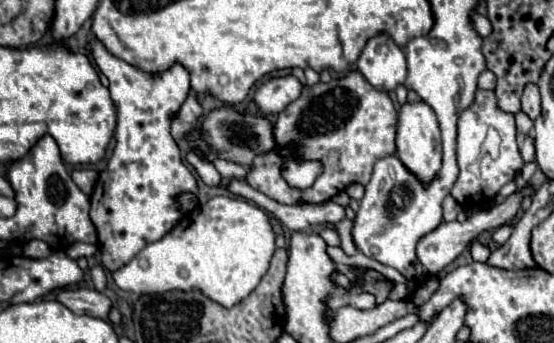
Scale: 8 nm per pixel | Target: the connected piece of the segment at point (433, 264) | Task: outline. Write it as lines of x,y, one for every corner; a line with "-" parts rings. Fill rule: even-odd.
524,189
524,191
520,191
520,193
512,193
502,205
496,205
496,207
492,207
492,209
482,209
482,211
470,215
464,223
460,223
460,221
450,221
450,223
446,223
446,221
444,221
444,223
438,225
438,229
434,229
432,233
424,235
424,237
420,239
420,243
418,243
418,247
416,247
416,253
418,253
418,259
420,259
420,263
424,265
426,273
438,275
438,273
440,273
448,263
452,263
480,233
484,233
484,231
494,231
494,229
498,229
500,225
504,225
504,223
516,219
516,215
518,215
518,211
520,211
522,197
528,195
528,193
530,193
530,189

